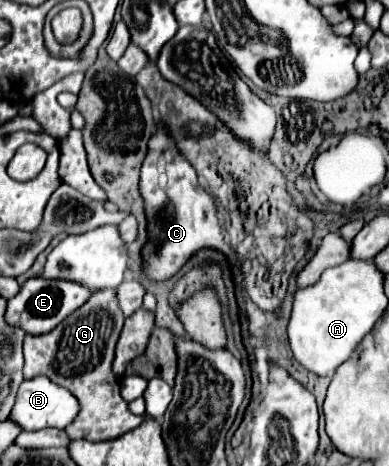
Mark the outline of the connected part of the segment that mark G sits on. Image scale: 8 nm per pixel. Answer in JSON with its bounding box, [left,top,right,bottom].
[16,290,146,448]

